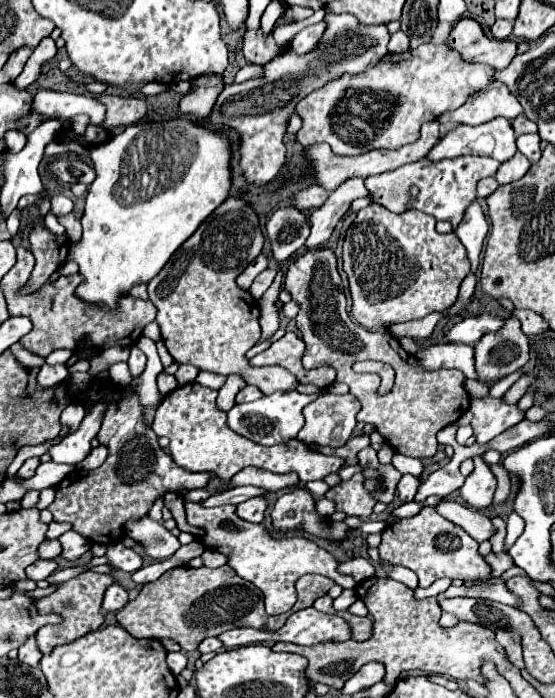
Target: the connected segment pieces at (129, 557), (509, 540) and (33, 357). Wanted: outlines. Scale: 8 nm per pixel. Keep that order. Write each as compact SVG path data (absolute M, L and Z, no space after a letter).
M121 542L107 548L107 558L113 568L119 568L123 572L135 572L143 566L143 558L135 550L125 548Z
M517 512L509 514L509 518L507 518L507 538L505 538L505 546L507 548L511 548L513 542L523 534L523 528L525 528L523 518Z
M13 344L13 348L9 348L9 350L19 360L19 364L25 366L25 368L35 368L35 366L43 366L45 364L45 358L41 358L41 356L29 352L29 350L25 350L21 344Z

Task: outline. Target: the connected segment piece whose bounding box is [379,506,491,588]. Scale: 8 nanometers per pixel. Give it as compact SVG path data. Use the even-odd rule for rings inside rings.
M431 506L421 508L413 518L389 524L381 534L381 558L391 564L401 564L419 576L419 586L429 588L435 580L449 576L461 580L485 580L491 576L491 566L477 552L479 542L463 528L457 528L443 516L437 516Z

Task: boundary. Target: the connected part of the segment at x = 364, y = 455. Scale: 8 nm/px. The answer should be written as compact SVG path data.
M367 446L359 452L359 466L365 476L365 490L383 504L391 504L395 500L397 482L401 472L395 470L391 464L381 464L377 460L377 452Z

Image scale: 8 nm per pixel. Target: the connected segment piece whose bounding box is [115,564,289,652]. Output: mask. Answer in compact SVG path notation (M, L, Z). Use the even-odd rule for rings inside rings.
M227 564L221 568L189 568L179 566L167 570L159 580L141 588L139 596L131 600L117 614L117 624L137 638L171 638L181 650L195 650L203 638L217 636L231 628L251 626L257 630L279 630L289 614L269 616L263 608L263 592L239 578Z

